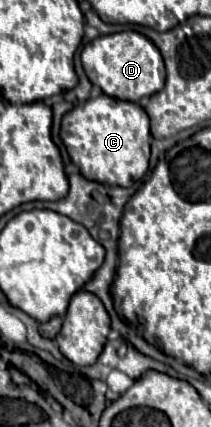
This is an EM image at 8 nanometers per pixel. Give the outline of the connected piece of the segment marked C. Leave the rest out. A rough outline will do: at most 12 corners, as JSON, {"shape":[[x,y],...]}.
{"shape":[[109,95],[73,107],[61,141],[83,177],[129,187],[149,115]]}

